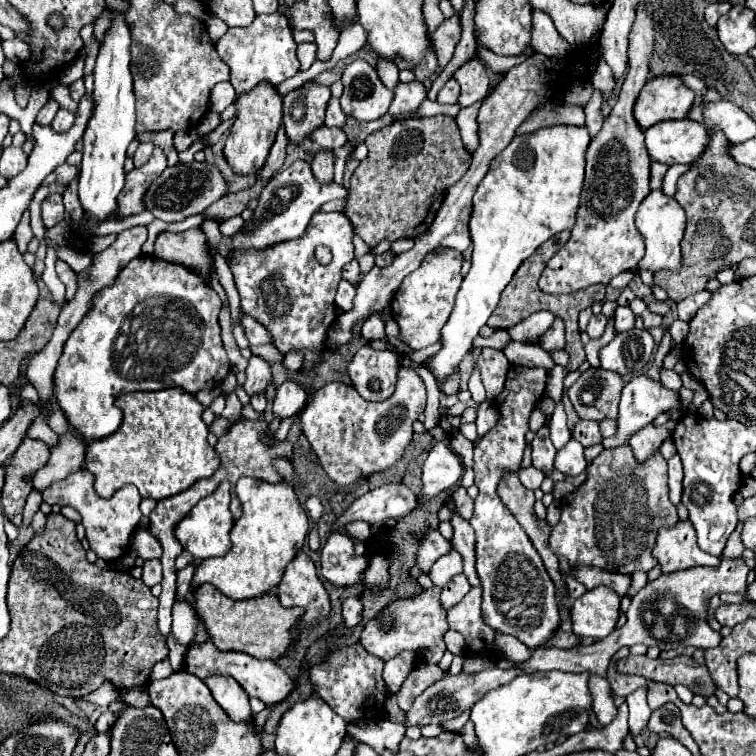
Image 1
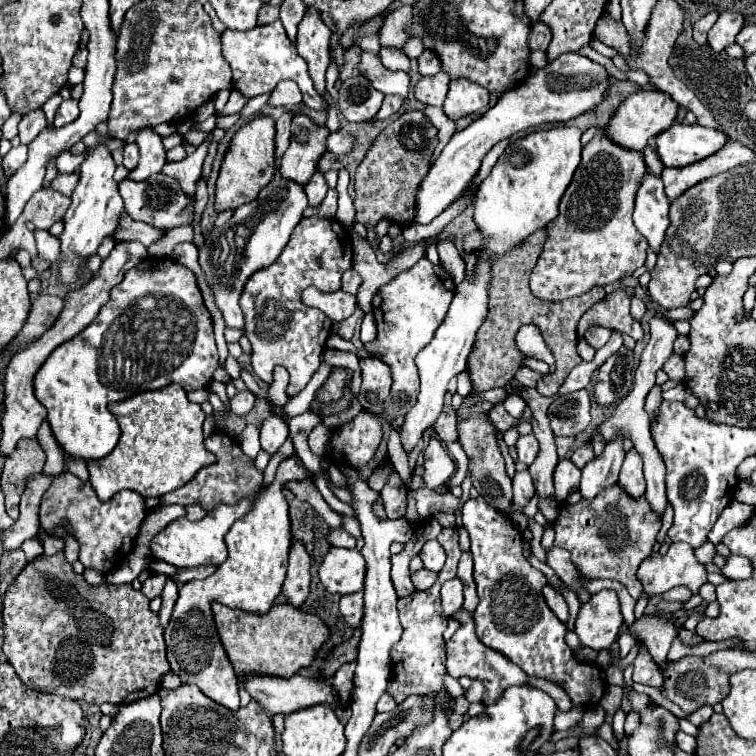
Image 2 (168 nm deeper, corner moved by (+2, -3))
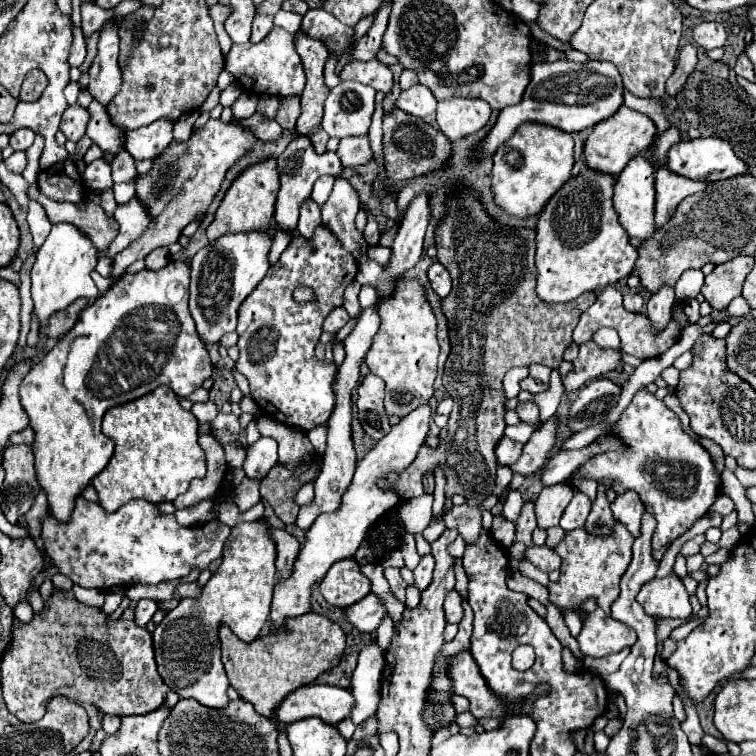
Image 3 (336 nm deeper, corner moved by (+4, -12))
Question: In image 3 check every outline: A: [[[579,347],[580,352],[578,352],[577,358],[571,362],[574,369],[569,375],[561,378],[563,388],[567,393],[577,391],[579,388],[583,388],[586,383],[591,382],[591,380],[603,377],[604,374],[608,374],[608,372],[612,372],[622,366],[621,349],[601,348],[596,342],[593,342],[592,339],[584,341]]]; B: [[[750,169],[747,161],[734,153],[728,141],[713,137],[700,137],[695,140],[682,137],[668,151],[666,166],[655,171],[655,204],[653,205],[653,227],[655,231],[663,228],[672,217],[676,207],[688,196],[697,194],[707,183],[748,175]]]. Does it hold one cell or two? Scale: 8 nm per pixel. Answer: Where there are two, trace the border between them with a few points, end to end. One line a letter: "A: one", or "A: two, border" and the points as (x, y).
A: one
B: two, border (667, 166), (670, 171), (679, 175), (706, 183)

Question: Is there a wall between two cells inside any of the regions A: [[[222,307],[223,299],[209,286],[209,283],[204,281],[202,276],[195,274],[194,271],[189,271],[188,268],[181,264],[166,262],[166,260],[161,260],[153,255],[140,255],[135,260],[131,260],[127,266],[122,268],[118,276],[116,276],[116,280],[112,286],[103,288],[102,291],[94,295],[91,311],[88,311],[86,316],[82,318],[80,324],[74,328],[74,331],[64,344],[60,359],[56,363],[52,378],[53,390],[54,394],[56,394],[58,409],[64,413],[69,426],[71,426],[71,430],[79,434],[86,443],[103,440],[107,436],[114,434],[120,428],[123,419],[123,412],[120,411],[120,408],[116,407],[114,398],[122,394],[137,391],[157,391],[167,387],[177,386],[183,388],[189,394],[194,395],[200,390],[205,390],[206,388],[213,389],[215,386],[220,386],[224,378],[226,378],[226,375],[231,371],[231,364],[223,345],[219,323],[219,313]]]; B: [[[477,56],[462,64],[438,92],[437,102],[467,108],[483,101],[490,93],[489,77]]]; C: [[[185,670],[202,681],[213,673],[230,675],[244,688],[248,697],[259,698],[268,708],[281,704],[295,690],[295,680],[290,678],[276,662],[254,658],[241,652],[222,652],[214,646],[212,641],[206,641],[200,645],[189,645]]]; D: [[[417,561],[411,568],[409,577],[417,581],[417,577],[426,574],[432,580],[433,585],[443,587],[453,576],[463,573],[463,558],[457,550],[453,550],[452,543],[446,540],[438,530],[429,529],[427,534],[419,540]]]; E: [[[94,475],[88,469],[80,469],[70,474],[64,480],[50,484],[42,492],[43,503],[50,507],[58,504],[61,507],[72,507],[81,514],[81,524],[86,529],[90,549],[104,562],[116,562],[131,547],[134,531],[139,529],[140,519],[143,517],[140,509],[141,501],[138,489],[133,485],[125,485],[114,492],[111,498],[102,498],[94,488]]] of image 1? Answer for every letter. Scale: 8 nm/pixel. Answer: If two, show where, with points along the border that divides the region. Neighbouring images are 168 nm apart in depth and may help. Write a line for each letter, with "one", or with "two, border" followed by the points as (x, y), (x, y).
A: one
B: two, border (453, 76), (459, 86), (458, 102)
C: one
D: two, border (452, 549), (444, 553), (429, 568), (426, 574)
E: one

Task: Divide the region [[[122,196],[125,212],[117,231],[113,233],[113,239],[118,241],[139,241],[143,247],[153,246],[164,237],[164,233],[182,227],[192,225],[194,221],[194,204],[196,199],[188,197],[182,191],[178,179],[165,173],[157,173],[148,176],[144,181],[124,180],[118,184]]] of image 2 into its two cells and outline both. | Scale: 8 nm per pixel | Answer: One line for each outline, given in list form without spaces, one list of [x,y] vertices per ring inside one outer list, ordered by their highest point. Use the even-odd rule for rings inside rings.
[[[157,173],[148,176],[144,181],[124,180],[118,184],[118,188],[125,212],[134,221],[149,223],[151,227],[157,227],[165,232],[182,227],[182,225],[192,225],[194,221],[196,199],[188,197],[182,191],[178,179],[174,179],[173,176]]]
[[[126,212],[121,217],[117,231],[113,233],[113,239],[118,241],[139,241],[143,247],[153,246],[164,237],[165,231],[151,227],[149,223],[134,221]]]

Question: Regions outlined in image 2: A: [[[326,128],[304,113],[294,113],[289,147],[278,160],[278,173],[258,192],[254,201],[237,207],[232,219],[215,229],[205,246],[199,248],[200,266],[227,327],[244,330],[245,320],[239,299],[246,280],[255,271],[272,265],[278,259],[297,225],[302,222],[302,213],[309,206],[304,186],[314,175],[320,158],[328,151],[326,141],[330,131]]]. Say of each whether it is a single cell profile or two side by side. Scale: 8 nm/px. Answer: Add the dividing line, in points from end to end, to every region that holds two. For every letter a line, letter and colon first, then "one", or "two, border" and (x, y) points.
A: two, border (278, 173), (285, 178), (290, 178), (304, 185)

